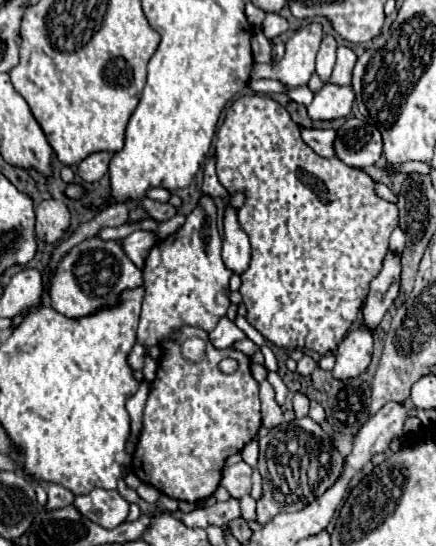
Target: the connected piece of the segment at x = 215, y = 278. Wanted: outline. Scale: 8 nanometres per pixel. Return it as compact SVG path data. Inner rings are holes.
M203 196L185 224L171 236L159 240L145 262L145 298L137 328L137 342L151 348L183 326L197 326L211 332L227 314L229 278L233 272L221 258L221 236L217 232L217 208L211 196Z

